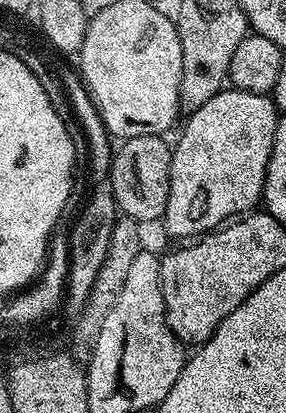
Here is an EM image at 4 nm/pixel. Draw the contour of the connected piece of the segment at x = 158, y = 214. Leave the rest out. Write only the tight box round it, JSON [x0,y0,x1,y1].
[109,133,171,223]

